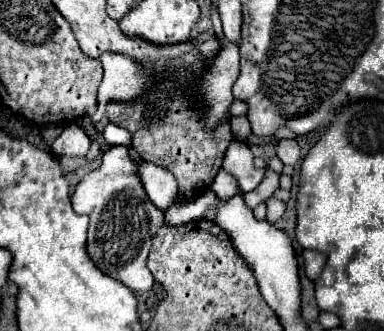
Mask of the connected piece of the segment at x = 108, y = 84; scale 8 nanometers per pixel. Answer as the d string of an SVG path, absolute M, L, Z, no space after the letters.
M103 54L103 82L99 86L99 110L93 116L93 120L101 120L105 116L105 106L111 100L129 102L139 98L149 82L151 74L143 66L139 66L133 58L121 56L121 54Z

